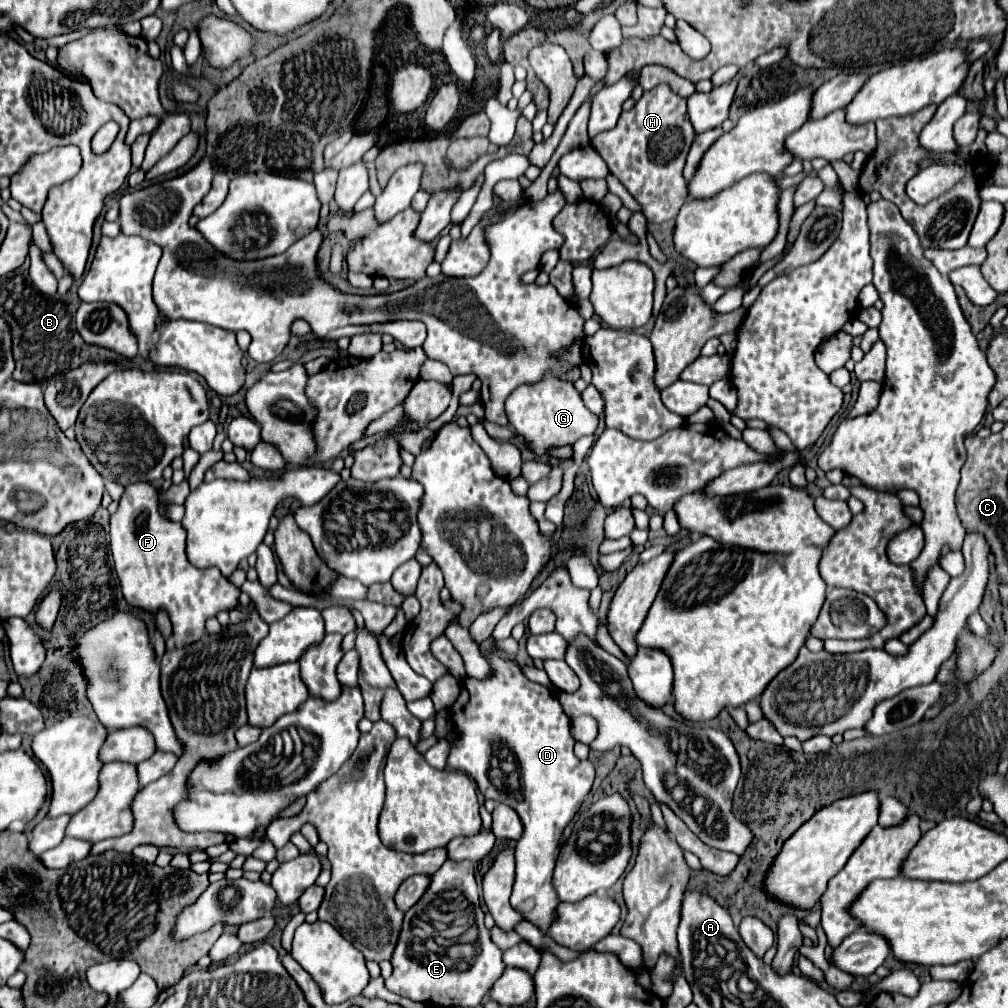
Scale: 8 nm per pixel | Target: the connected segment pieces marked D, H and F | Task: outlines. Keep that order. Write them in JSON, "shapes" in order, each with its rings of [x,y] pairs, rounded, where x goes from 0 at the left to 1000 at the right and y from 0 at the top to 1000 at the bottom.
{"shapes":[[[[493,643],[479,647],[479,653],[489,663],[489,669],[479,675],[463,671],[455,692],[447,700],[453,732],[445,736],[443,760],[471,774],[479,792],[505,798],[513,804],[521,821],[511,839],[513,867],[507,899],[543,925],[555,897],[553,885],[547,879],[547,867],[559,837],[559,821],[584,788],[590,764],[584,754],[574,754],[568,748],[566,714],[553,690],[527,677],[517,661],[495,649]]],[[[654,83],[648,89],[638,91],[636,99],[626,109],[622,109],[614,115],[614,121],[610,127],[592,133],[586,139],[586,143],[596,153],[596,157],[602,161],[604,171],[608,175],[612,175],[614,181],[634,200],[642,220],[654,222],[658,218],[670,216],[674,206],[682,200],[682,181],[678,177],[678,167],[680,167],[680,157],[682,157],[688,137],[689,137],[689,129],[684,121],[680,99],[670,95],[670,91],[666,91],[664,83]]],[[[128,480],[124,484],[124,490],[118,498],[116,508],[110,512],[108,518],[108,544],[112,550],[114,558],[114,567],[120,579],[122,593],[128,603],[138,603],[148,609],[156,607],[166,607],[170,621],[172,621],[172,635],[174,643],[182,643],[186,639],[191,639],[193,635],[199,635],[203,629],[203,617],[207,613],[213,613],[221,605],[233,605],[237,599],[237,589],[239,585],[229,579],[213,562],[209,563],[193,563],[186,552],[184,552],[184,526],[180,524],[178,518],[162,516],[158,510],[158,500],[156,500],[156,486],[146,480]]]]}

